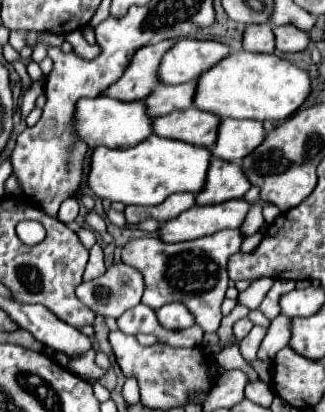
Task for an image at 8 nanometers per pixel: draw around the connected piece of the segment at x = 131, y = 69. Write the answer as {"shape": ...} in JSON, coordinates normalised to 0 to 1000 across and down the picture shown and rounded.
{"shape":[[[492,100],[480,109],[455,109],[443,119],[425,119],[382,167],[375,187],[345,201],[332,216],[314,221],[326,235],[351,235],[369,245],[431,245],[455,235],[455,226],[474,216],[480,197],[480,158],[492,153],[492,138],[511,119],[523,119],[535,100]]]}

